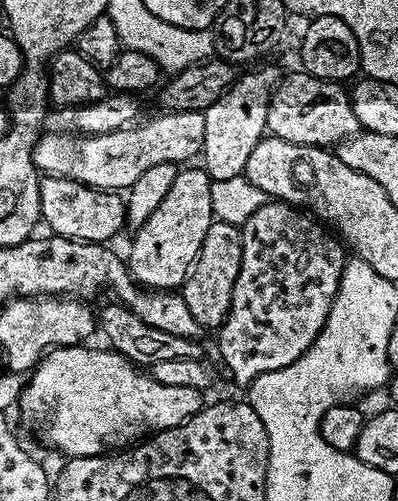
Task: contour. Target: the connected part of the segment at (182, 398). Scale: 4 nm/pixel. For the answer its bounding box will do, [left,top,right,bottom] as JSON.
[17,345,205,456]

